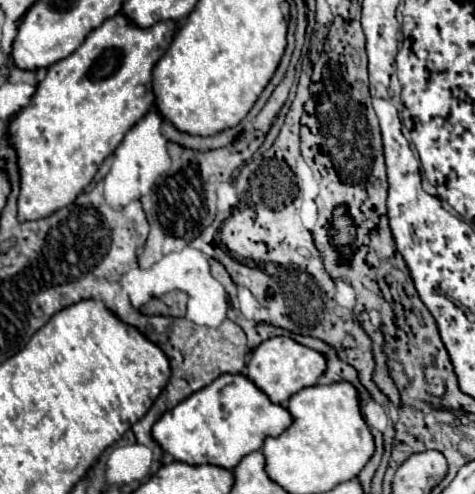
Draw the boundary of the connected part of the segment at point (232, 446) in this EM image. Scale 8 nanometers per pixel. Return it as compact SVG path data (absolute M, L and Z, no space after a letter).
M244 374L218 376L206 388L194 392L166 412L152 428L154 440L186 464L214 464L232 470L244 456L260 450L268 436L282 434L294 418L290 412L270 402L270 398Z

